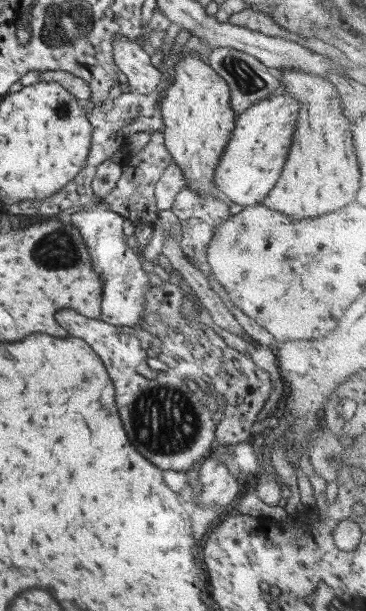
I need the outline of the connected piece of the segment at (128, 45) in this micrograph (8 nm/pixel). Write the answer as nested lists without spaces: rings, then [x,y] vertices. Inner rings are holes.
[[[119,35],[114,38],[113,61],[117,69],[127,76],[133,94],[147,96],[157,92],[161,84],[161,72],[151,64],[151,50],[134,40]]]

